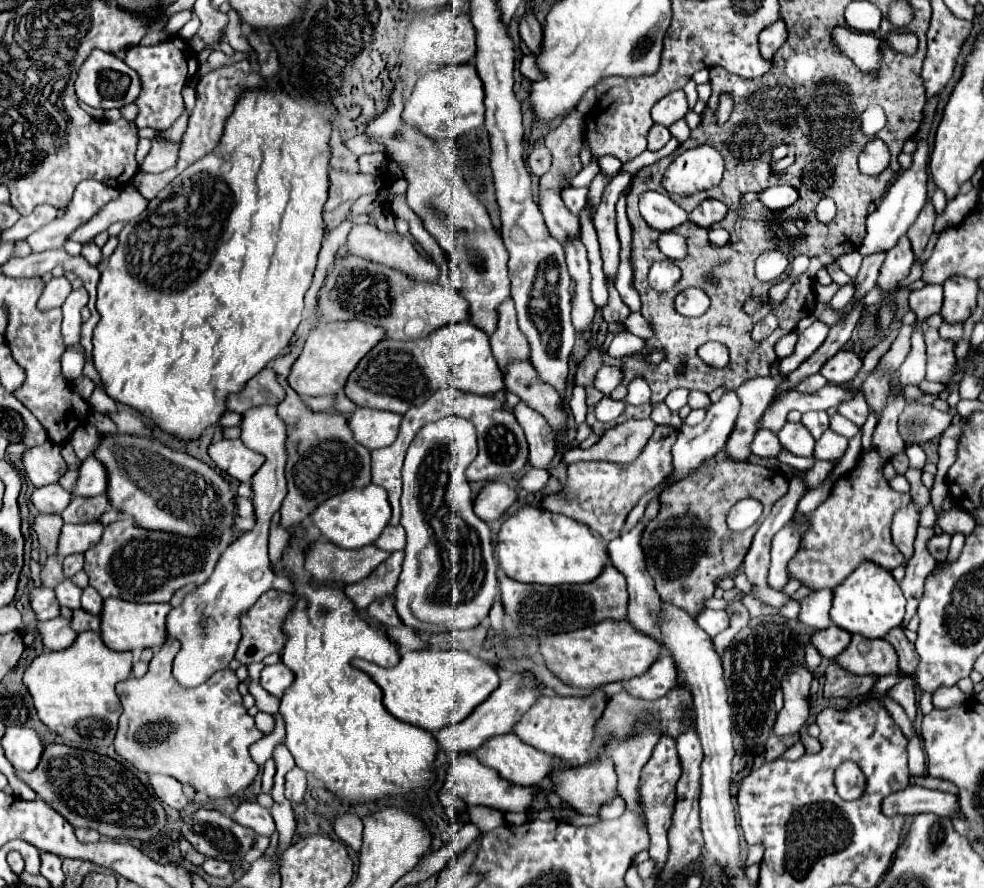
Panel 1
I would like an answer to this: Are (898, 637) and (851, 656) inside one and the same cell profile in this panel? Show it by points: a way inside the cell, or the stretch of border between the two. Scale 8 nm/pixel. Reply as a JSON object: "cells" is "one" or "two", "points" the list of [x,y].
{"cells":"two","points":[[890,641],[891,644],[894,646],[894,649],[896,650],[898,656],[898,665],[900,666],[901,673]]}

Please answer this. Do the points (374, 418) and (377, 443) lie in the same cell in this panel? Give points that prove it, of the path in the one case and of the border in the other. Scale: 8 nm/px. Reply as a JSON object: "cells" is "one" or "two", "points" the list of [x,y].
{"cells":"one","points":[[379,441]]}

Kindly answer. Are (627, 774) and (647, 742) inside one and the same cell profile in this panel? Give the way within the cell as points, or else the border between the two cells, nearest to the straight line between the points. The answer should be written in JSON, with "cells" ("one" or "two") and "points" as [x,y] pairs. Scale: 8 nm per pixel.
{"cells":"one","points":[[632,768]]}

